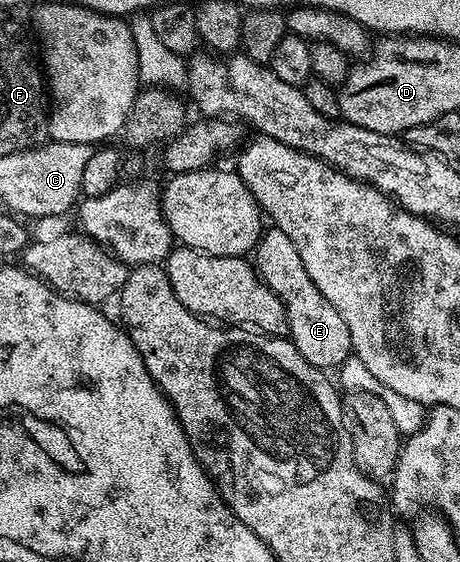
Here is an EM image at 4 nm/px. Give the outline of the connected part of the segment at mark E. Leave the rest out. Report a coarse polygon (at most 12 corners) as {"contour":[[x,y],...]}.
{"contour":[[276,227],[252,264],[287,311],[290,341],[316,369],[353,353],[343,315]]}

